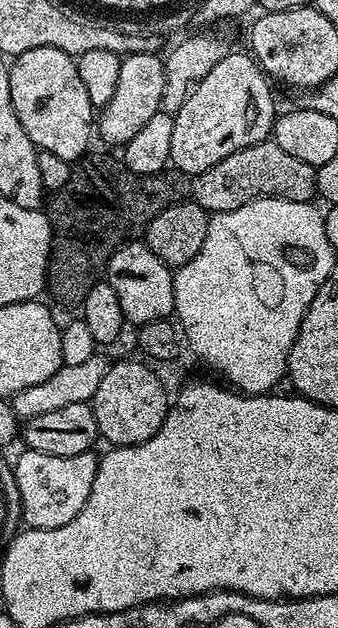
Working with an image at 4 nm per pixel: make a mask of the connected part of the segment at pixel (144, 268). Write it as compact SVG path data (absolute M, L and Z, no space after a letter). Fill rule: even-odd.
M130 240L111 256L107 267L107 281L115 288L119 296L119 305L123 307L126 323L141 327L160 318L168 319L173 314L175 288L173 287L174 271L165 265L144 241Z

